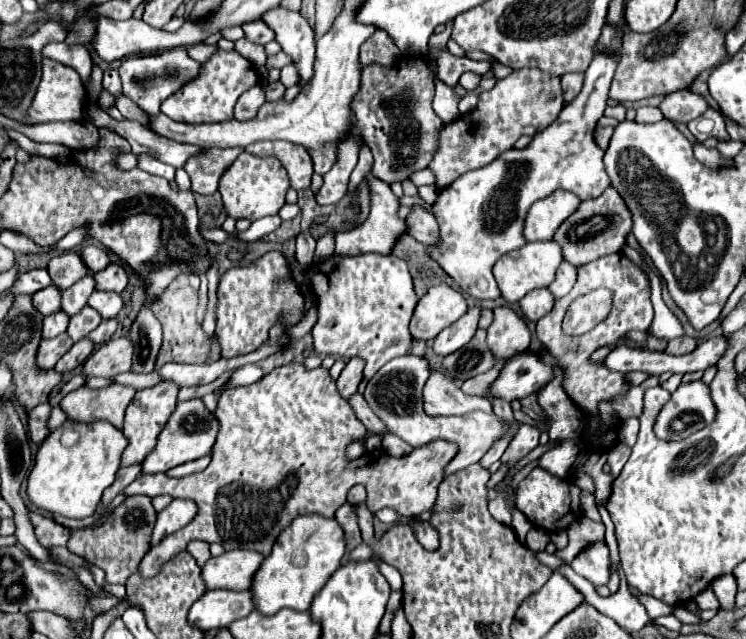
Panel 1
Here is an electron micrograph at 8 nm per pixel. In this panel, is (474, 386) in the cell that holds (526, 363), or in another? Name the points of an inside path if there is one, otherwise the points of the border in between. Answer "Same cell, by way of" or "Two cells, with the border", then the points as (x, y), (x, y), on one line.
Two cells, with the border (489, 398), (490, 387), (497, 380), (502, 367), (509, 360)

